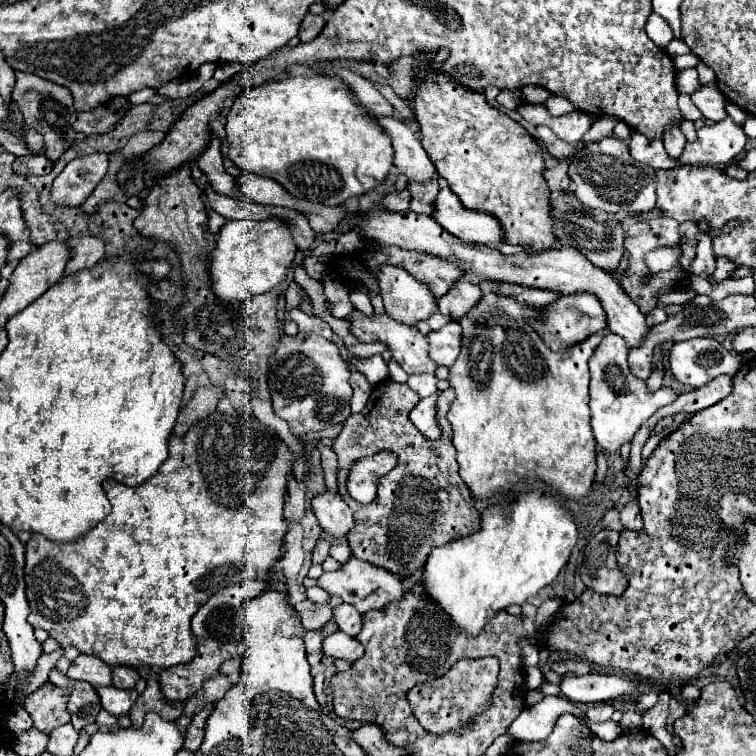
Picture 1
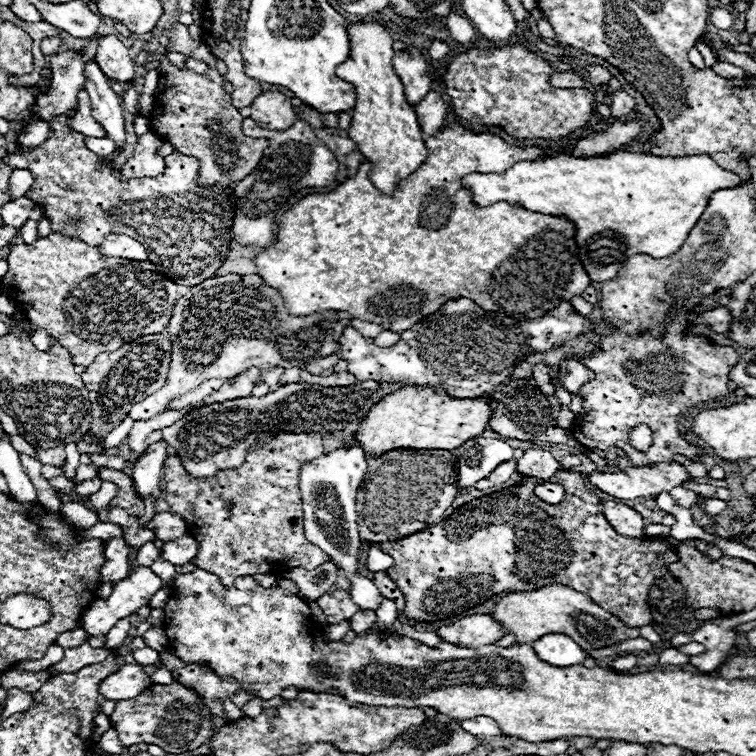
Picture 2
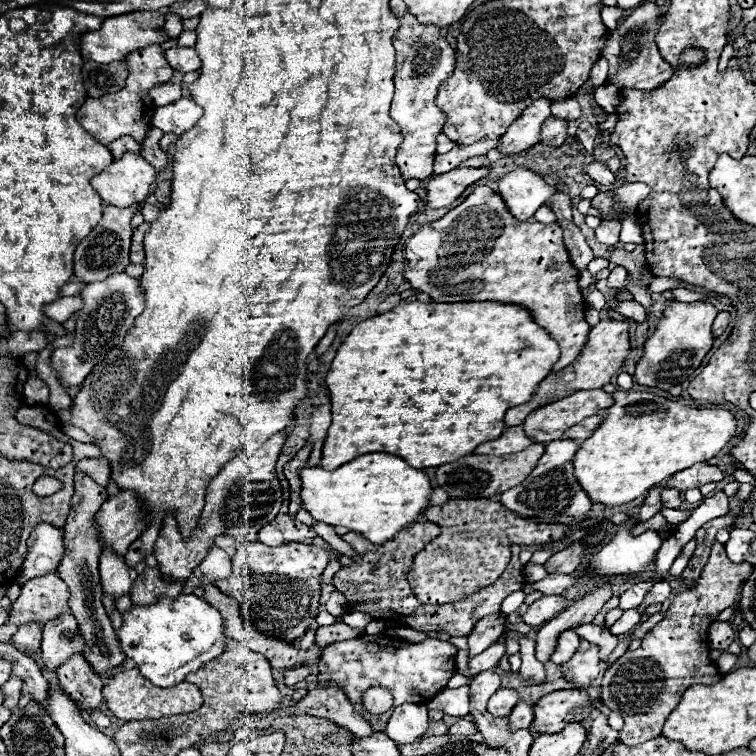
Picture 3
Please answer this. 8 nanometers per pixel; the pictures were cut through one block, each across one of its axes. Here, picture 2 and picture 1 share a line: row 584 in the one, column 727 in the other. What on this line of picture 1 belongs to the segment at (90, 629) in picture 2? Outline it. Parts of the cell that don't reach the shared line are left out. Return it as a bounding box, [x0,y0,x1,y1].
[680,116,746,164]

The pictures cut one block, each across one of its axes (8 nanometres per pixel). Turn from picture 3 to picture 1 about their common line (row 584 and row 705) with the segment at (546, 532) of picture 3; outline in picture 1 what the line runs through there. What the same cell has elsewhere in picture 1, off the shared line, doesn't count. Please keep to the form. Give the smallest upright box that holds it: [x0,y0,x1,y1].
[408,657,500,734]

